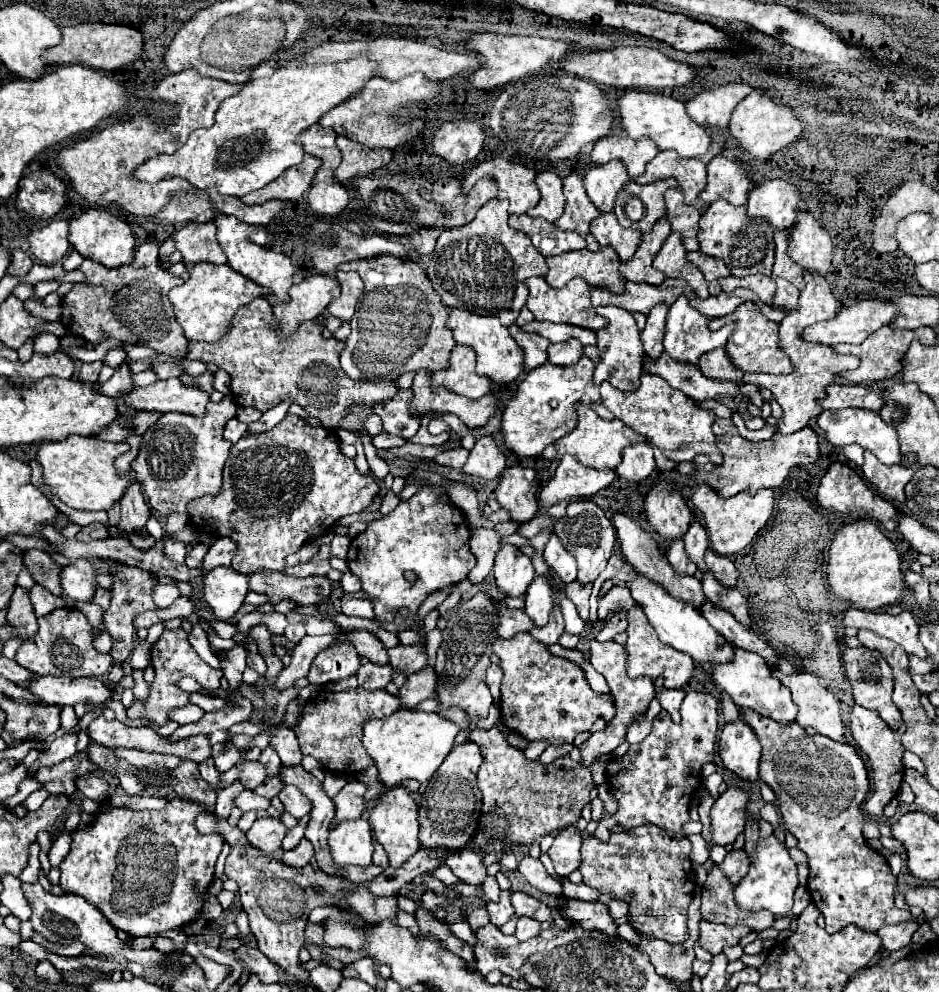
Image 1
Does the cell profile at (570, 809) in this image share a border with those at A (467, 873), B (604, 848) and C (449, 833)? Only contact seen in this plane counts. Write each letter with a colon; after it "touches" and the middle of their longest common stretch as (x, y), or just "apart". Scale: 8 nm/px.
A: touches (477, 847)
B: apart
C: touches (478, 787)

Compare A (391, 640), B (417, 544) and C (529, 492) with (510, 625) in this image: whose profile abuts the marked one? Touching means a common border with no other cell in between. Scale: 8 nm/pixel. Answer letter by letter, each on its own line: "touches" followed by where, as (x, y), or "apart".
A: apart
B: apart
C: apart

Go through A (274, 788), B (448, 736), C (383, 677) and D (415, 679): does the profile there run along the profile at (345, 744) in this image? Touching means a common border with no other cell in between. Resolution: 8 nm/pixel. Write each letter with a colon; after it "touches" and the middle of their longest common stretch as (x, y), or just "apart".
A: apart
B: touches (362, 734)
C: touches (371, 689)
D: touches (398, 702)

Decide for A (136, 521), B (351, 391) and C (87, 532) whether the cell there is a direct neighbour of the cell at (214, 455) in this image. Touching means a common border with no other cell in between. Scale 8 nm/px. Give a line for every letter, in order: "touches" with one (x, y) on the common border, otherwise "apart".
A: touches (144, 494)
B: touches (234, 401)
C: apart

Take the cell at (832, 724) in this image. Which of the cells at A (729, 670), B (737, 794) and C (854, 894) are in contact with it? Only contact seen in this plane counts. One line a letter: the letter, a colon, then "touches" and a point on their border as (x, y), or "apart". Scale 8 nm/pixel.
A: touches (788, 689)
B: apart
C: touches (830, 738)

